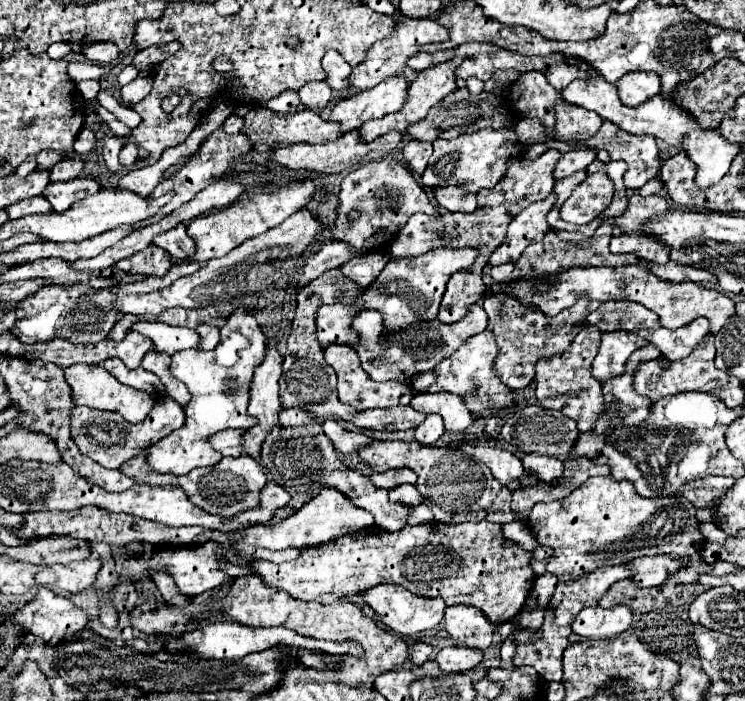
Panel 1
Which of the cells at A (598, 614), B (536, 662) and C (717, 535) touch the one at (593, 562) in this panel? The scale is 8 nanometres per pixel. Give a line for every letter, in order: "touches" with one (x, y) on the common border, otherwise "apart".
A: apart
B: touches (592, 571)
C: touches (702, 532)

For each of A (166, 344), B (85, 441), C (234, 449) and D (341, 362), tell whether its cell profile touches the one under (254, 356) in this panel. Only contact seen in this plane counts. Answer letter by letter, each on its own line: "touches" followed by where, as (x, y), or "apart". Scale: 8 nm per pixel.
A: touches (185, 350)
B: touches (171, 432)
C: touches (216, 433)
D: apart

